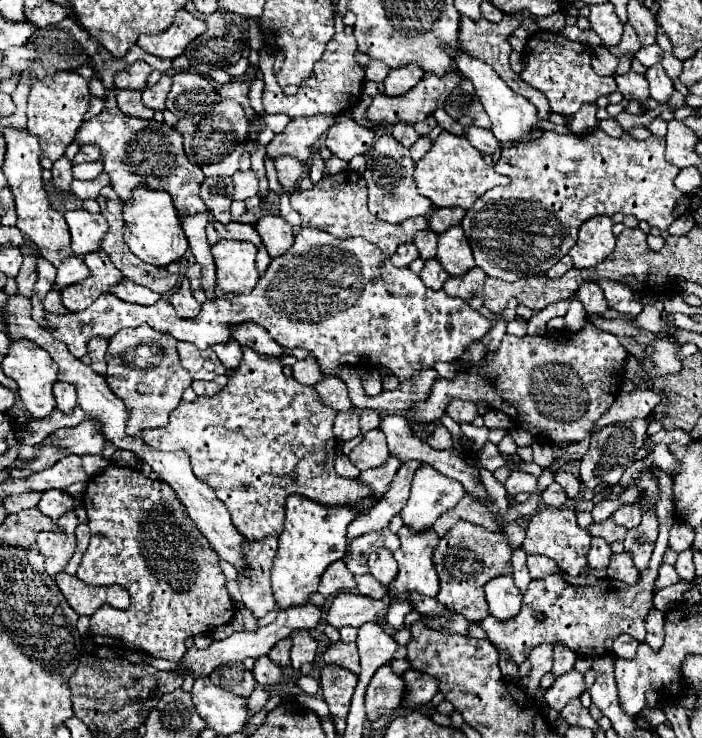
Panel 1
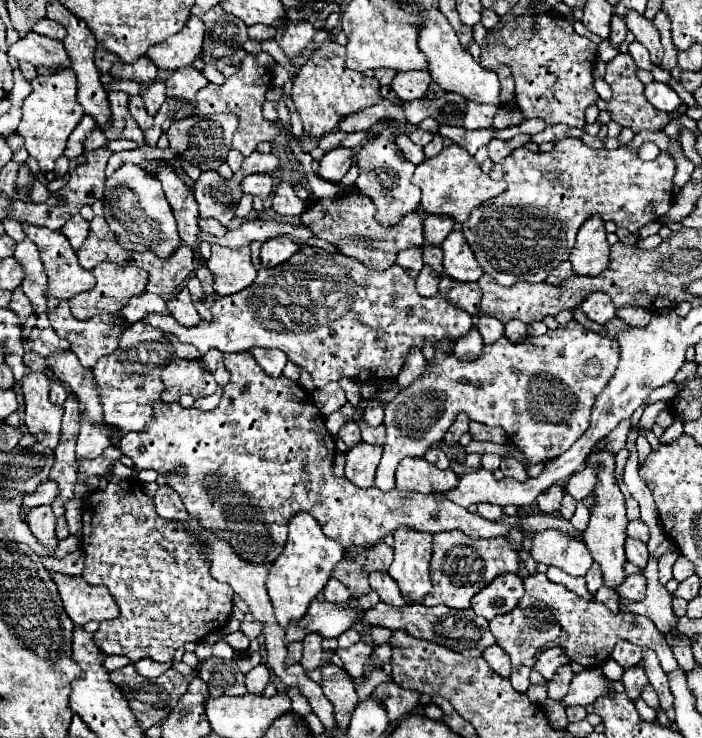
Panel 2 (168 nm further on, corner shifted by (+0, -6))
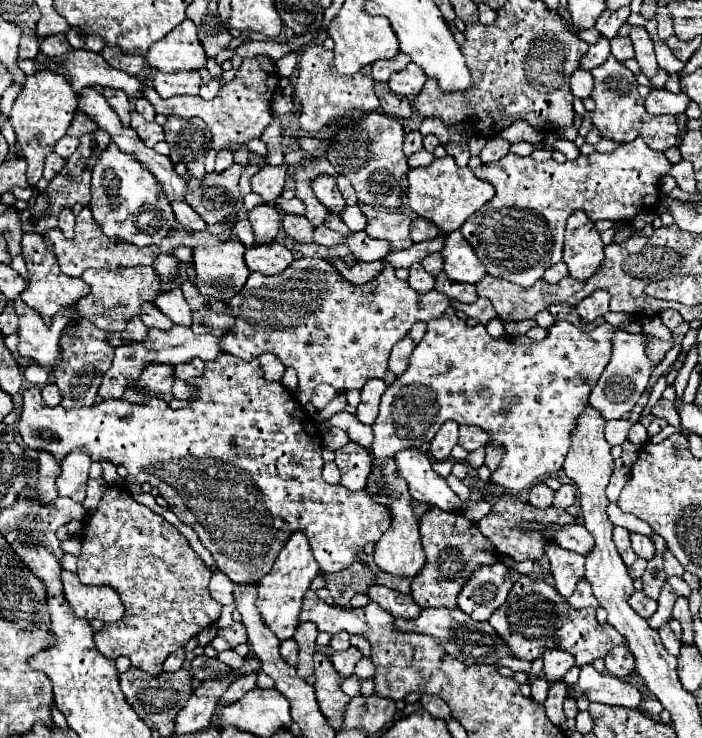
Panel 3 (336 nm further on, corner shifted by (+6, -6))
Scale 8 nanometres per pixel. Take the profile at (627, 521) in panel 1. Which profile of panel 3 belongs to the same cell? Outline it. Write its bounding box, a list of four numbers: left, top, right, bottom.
[630,532,654,560]

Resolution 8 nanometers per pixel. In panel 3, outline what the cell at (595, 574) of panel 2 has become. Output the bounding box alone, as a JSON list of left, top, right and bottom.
[568,578,600,608]

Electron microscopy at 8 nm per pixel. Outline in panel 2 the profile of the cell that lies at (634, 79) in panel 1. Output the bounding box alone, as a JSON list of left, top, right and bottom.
[604,54,670,134]

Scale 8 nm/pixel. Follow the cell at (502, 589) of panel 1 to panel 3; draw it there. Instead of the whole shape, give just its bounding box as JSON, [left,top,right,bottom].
[458,562,510,622]

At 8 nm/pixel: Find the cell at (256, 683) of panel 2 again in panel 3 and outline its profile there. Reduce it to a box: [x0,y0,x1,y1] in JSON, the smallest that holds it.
[220,672,256,704]

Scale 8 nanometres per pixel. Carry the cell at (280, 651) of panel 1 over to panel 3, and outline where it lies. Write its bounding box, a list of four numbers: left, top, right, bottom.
[280,638,298,666]

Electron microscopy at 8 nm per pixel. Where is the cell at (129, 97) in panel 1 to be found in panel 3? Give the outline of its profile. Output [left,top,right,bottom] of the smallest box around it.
[130,112,164,148]

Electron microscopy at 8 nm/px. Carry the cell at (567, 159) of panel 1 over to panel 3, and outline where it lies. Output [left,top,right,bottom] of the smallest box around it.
[460,138,672,288]

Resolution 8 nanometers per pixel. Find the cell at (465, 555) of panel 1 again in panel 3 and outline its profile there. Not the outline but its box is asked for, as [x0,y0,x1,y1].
[410,508,498,608]

